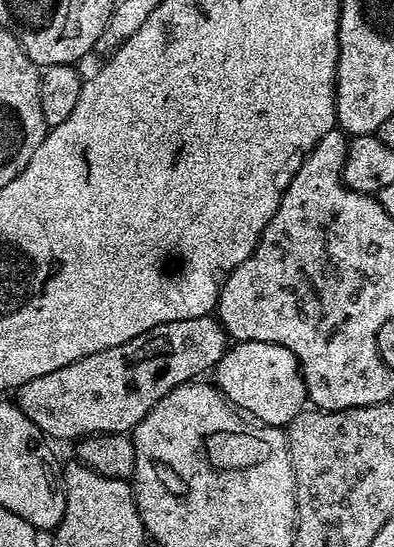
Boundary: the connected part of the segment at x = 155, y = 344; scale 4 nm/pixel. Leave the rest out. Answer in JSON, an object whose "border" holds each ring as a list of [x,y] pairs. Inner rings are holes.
{"border":[[[211,315],[193,317],[189,321],[169,321],[141,333],[141,337],[133,337],[133,341],[125,341],[125,345],[101,349],[101,353],[89,353],[89,357],[73,361],[73,365],[65,365],[53,373],[45,373],[45,377],[33,377],[33,381],[18,387],[17,402],[29,421],[33,421],[33,425],[37,425],[37,429],[41,429],[52,440],[78,441],[87,435],[131,433],[143,420],[145,413],[149,413],[149,409],[153,409],[153,405],[157,405],[157,401],[165,397],[165,393],[183,383],[198,380],[206,376],[203,375],[206,371],[208,374],[215,368],[228,346],[227,332],[218,318]]]}

